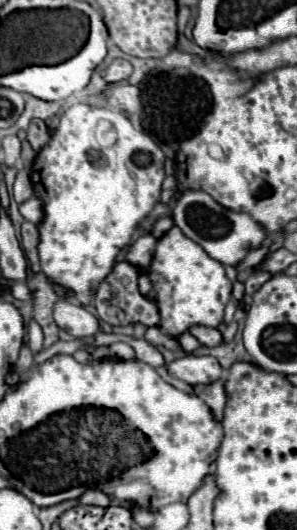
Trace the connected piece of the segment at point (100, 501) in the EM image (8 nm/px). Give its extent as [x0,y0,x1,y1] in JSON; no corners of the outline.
[79,490,111,508]

